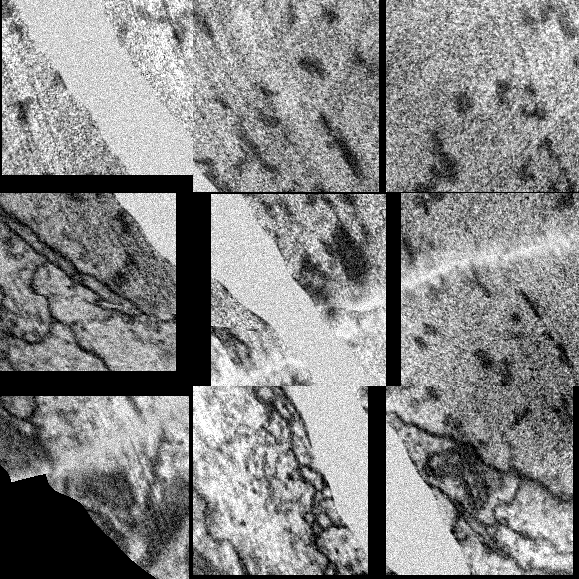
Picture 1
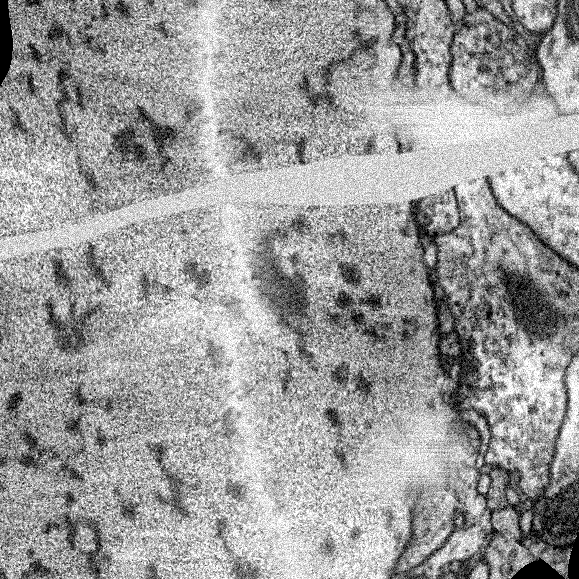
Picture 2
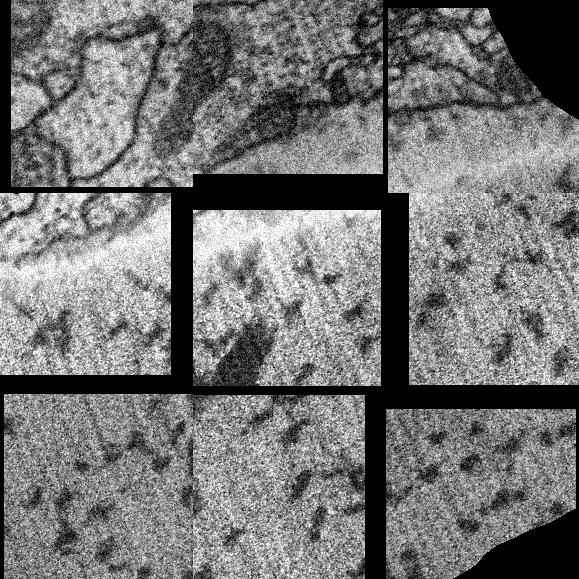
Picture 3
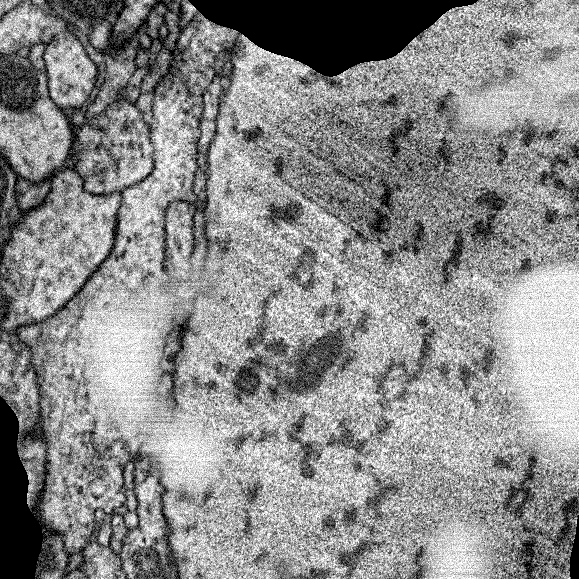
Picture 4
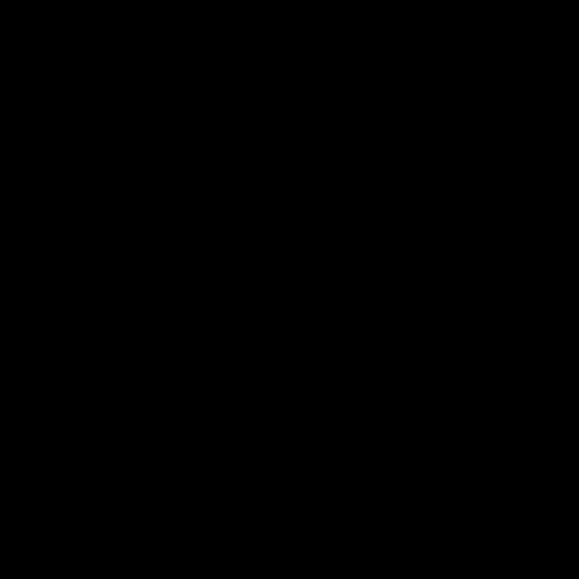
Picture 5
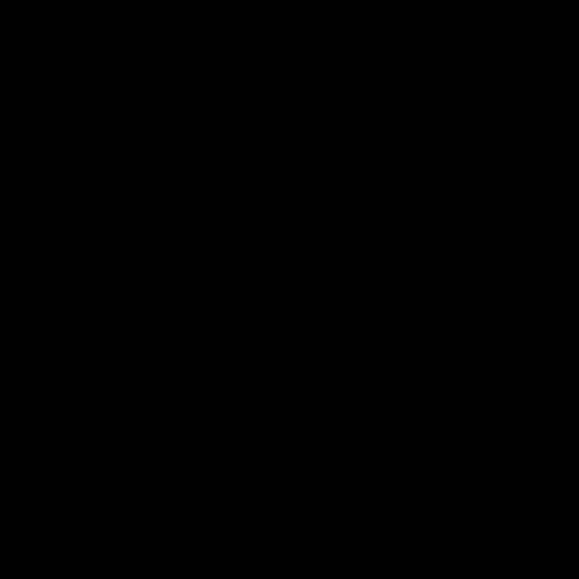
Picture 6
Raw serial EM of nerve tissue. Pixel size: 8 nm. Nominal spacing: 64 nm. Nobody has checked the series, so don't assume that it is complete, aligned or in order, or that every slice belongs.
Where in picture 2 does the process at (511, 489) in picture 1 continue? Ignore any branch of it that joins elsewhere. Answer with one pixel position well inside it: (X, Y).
(440, 499)

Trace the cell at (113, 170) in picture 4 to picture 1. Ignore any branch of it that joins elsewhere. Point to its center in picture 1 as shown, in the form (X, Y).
(18, 307)

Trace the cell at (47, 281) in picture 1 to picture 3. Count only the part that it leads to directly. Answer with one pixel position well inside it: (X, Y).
(124, 201)

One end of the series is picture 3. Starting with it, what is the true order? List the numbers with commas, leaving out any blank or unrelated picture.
3, 2, 4, 1

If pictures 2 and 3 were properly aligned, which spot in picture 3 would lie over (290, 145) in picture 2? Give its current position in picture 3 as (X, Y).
(122, 341)

